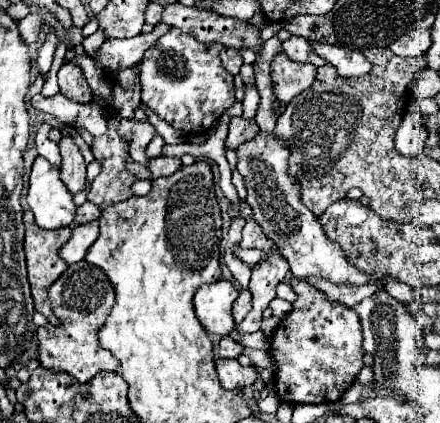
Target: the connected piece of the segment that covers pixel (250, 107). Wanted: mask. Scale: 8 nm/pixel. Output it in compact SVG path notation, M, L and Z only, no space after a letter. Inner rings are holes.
M246 86L246 94L244 94L244 102L242 102L242 106L244 106L244 116L246 116L246 118L254 118L256 112L258 112L258 104L260 104L260 94L258 94L258 90L252 88L252 86Z

